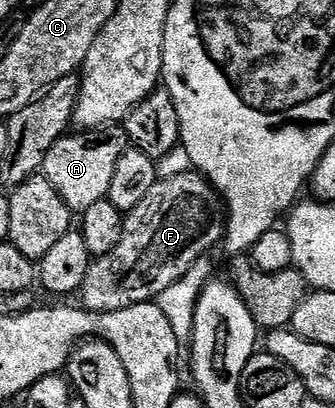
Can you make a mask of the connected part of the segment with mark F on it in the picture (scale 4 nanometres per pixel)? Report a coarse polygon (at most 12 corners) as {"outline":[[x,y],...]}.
{"outline":[[199,172],[160,178],[95,259],[83,309],[159,299],[226,234]]}

